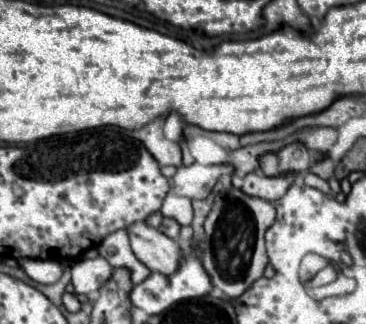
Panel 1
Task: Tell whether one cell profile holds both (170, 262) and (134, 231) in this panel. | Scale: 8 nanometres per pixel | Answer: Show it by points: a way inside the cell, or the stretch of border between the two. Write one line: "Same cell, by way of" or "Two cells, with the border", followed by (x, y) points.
Same cell, by way of (164, 257), (156, 240), (142, 232)

